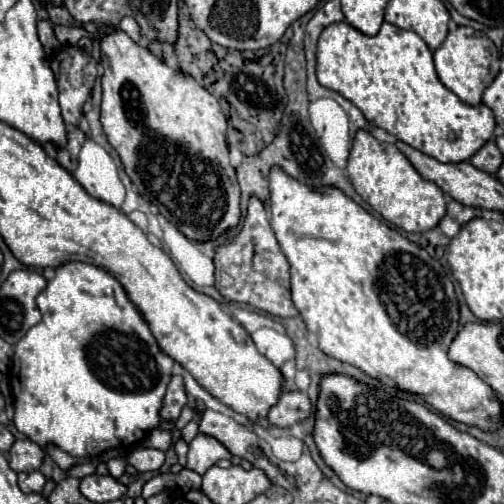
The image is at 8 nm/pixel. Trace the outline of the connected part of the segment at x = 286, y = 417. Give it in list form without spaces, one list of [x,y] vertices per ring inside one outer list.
[[[282,391],[276,405],[268,411],[268,423],[274,427],[290,427],[312,415],[310,399],[304,391]]]

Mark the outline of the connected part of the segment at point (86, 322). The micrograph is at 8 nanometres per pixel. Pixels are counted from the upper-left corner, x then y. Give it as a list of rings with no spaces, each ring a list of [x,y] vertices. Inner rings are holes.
[[[66,263],[36,299],[42,321],[14,347],[10,387],[14,393],[14,425],[38,445],[54,443],[72,457],[96,457],[108,449],[142,443],[150,431],[172,431],[174,421],[160,421],[160,407],[172,377],[174,361],[158,347],[142,313],[126,295],[120,281],[88,263]]]

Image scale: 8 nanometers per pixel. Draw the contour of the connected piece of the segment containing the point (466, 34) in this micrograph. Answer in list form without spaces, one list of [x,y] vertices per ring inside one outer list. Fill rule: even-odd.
[[[458,27],[456,31],[450,31],[446,41],[434,51],[434,63],[436,63],[436,71],[438,71],[440,81],[454,95],[458,95],[468,105],[480,105],[484,89],[498,75],[500,53],[488,37],[476,33],[470,27]]]

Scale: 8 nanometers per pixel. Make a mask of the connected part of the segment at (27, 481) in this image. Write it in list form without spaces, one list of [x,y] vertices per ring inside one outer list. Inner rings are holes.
[[[32,471],[32,473],[18,473],[18,485],[24,493],[40,493],[44,487],[46,479],[40,471]]]

